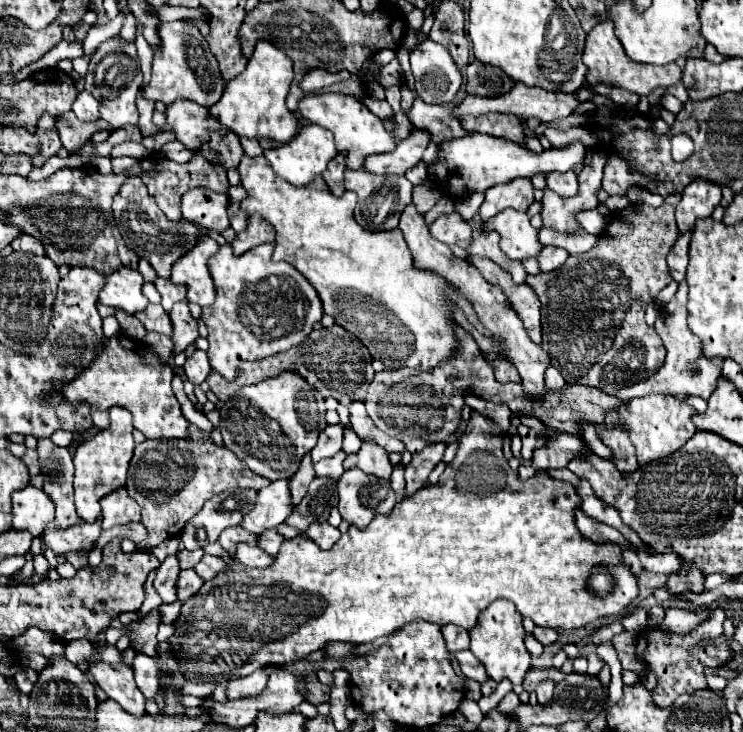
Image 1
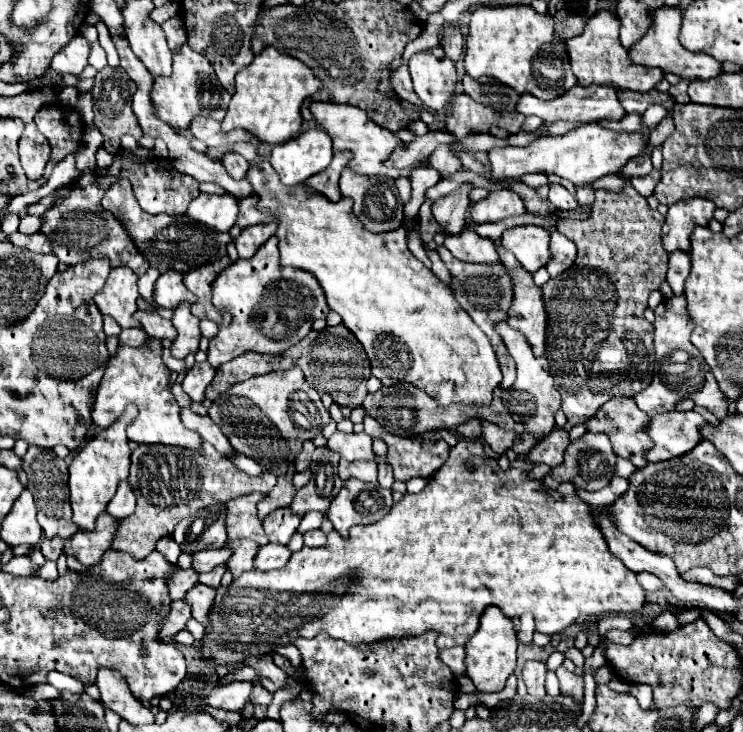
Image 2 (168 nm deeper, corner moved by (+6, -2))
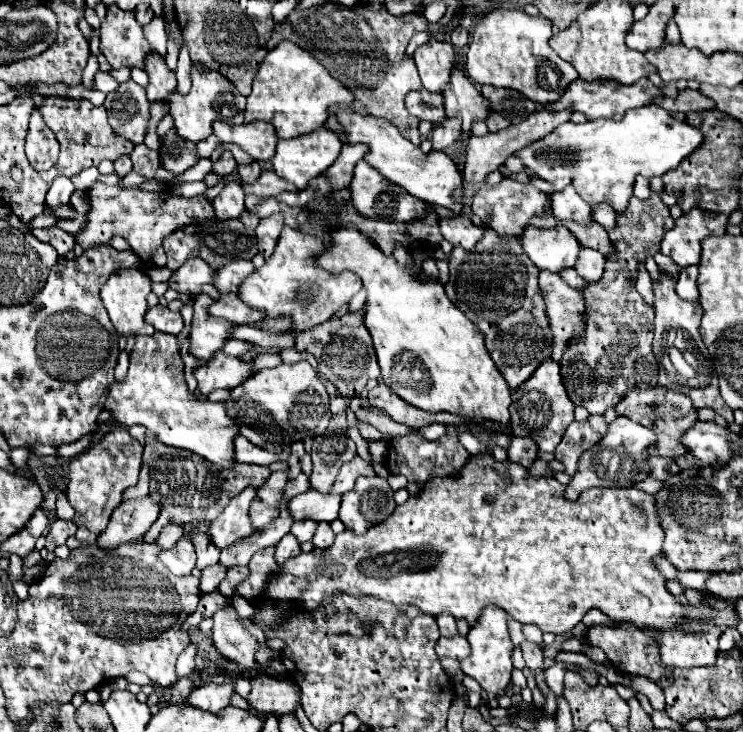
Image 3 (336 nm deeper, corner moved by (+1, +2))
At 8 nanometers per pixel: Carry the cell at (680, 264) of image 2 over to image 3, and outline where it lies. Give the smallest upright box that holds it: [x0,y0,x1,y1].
[677,266,699,302]

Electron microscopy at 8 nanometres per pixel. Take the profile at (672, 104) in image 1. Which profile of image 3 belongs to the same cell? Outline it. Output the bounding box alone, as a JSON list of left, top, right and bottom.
[517,104,703,214]

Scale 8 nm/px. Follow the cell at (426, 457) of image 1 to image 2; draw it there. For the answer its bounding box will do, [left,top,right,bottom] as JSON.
[364,416,448,482]

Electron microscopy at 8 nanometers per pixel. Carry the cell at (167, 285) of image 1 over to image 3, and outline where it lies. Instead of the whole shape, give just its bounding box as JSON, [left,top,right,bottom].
[169,256,219,298]

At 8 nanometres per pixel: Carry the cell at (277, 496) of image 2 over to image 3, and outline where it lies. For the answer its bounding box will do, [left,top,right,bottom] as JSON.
[249,472,287,528]

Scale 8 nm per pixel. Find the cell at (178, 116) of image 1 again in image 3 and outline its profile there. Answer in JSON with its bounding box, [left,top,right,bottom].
[213,122,277,162]

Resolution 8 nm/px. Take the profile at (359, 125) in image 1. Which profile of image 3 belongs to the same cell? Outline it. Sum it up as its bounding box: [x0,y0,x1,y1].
[339,112,463,216]

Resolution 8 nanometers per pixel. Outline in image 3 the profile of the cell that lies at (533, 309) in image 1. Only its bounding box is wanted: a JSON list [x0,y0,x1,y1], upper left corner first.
[539,272,585,362]

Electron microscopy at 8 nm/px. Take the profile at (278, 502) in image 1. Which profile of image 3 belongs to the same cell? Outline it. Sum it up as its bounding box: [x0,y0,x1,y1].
[209,488,255,550]

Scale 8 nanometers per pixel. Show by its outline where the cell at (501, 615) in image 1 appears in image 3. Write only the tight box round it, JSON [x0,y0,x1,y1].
[461,606,513,698]

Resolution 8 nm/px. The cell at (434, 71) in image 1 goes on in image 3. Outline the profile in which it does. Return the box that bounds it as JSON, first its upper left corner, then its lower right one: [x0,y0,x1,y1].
[413,40,455,92]

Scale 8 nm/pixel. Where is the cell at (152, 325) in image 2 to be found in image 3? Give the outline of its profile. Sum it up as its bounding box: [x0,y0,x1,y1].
[145,306,183,336]

